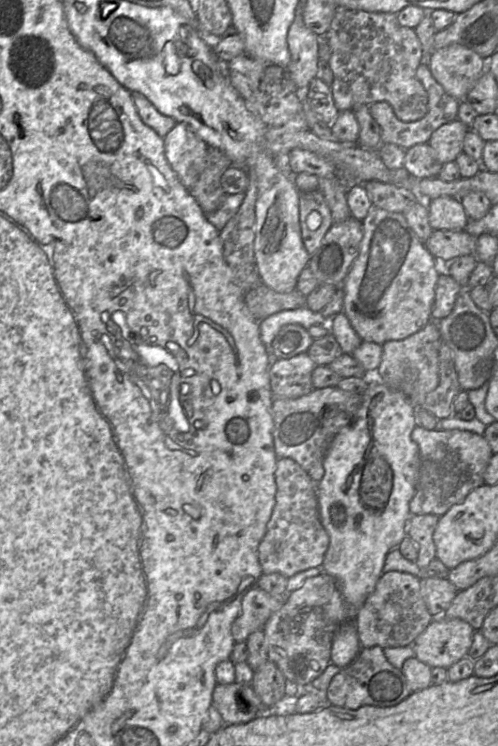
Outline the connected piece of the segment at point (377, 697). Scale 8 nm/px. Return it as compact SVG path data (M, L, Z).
M380 646L362 647L355 660L347 667L341 668L332 678L326 690L331 705L348 709L358 709L362 706L392 707L410 694L402 671L387 660Z

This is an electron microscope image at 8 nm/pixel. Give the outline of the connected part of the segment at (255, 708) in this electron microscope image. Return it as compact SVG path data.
M217 684L212 694L212 706L220 713L224 725L242 724L253 720L268 709L262 708L261 701L252 685Z

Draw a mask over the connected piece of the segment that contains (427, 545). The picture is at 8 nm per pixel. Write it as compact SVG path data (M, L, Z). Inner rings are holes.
M412 515L407 522L407 536L418 547L416 564L421 570L425 570L429 563L436 558L433 533L439 521L437 515Z

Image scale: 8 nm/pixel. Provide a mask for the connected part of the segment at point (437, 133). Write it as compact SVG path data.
M458 119L448 122L435 130L427 142L441 163L453 162L463 152L463 140L470 129Z

